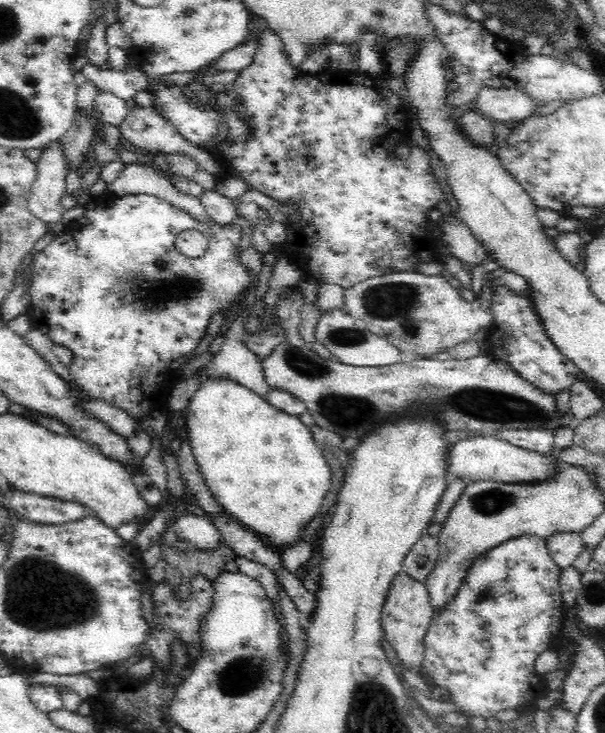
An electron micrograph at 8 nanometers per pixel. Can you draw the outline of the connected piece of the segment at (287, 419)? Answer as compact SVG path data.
M226 379L202 382L190 398L184 416L192 452L218 505L234 519L250 526L260 539L276 551L282 552L297 544L330 493L333 476L312 431L301 418L274 408L266 398Z

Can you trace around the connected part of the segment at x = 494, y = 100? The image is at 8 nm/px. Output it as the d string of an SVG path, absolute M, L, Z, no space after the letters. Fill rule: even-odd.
M482 87L472 108L492 119L493 122L527 119L540 108L524 89L495 89Z

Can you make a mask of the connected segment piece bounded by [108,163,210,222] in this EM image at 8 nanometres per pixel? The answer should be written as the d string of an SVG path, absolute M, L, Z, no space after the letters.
M128 163L118 178L109 185L108 191L119 197L152 194L187 212L198 222L208 222L210 219L200 199L182 195L158 170L142 163Z

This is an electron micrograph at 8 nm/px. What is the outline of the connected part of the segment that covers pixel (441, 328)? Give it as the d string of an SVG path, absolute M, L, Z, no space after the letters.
M417 271L391 273L366 279L344 290L343 310L366 322L370 332L389 340L398 350L412 350L426 359L454 348L493 322L490 308L493 289L484 288L472 302L467 302L458 289L444 276L426 276Z

